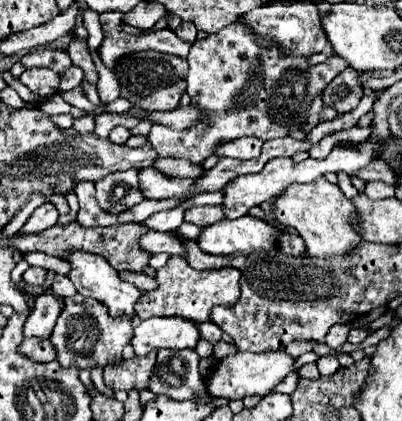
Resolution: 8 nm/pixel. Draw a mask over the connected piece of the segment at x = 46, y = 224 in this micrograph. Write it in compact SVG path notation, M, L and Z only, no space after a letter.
M51 202L43 204L29 216L25 226L17 232L17 236L25 236L25 232L43 232L45 228L51 228L57 224L57 216L59 216L59 212L55 210L55 206Z

